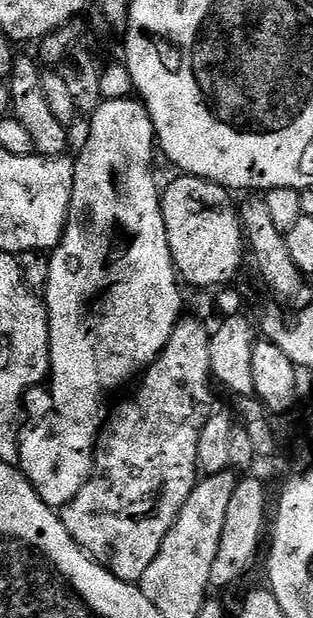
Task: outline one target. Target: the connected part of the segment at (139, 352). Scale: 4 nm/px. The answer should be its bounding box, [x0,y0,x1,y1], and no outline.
[18,98,182,510]

